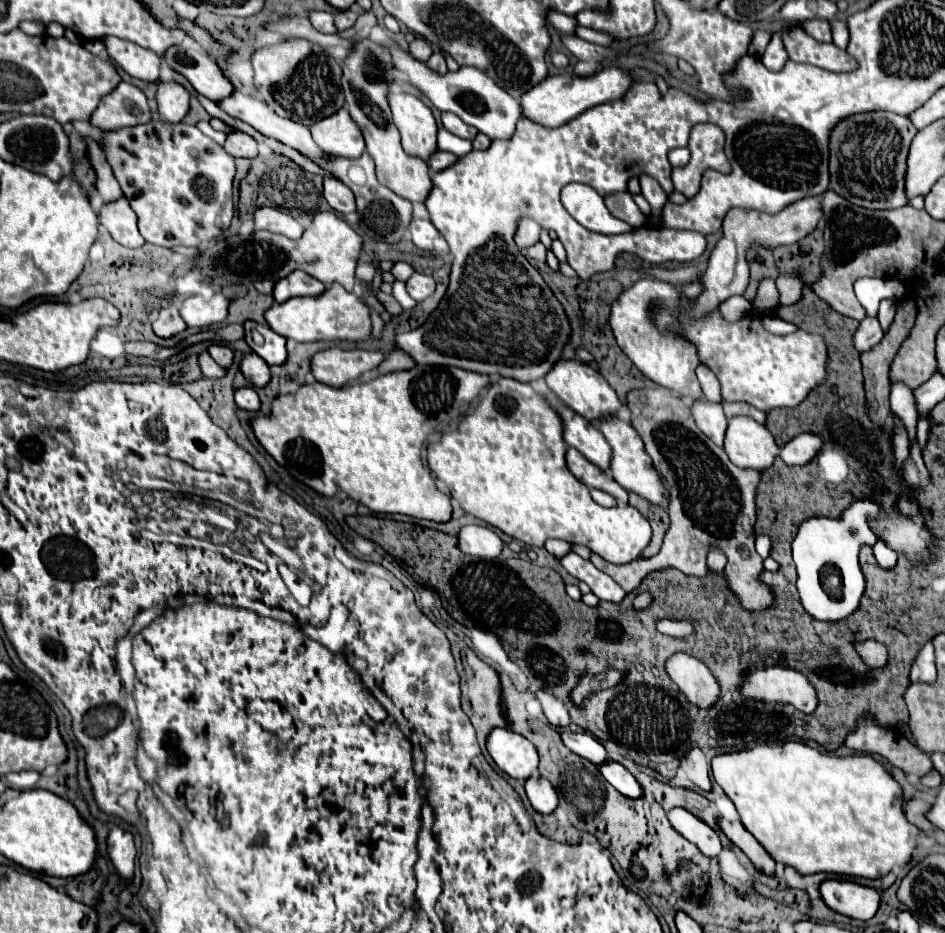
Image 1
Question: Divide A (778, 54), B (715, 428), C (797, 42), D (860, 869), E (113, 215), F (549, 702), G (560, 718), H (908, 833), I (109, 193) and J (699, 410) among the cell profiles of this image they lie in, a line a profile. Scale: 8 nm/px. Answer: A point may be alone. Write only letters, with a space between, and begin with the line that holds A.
A
B J
C
D H
E
F G
I

